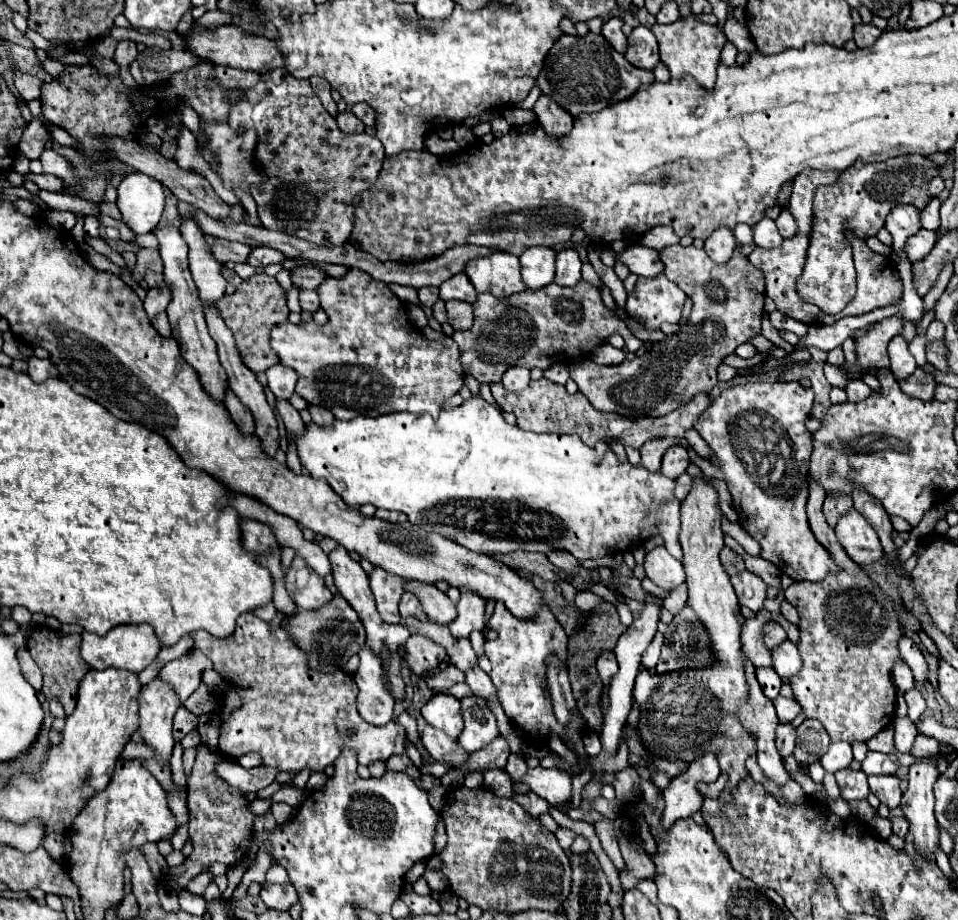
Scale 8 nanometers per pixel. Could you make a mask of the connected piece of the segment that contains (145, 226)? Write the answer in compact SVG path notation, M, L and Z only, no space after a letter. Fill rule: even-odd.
M130 173L118 185L118 209L134 233L150 233L164 211L164 189L160 181L144 173Z

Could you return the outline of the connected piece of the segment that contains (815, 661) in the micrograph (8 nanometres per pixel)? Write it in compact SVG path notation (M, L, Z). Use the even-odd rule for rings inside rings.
M808 477L808 481L810 495L806 513L810 529L842 571L820 583L798 581L786 589L786 599L800 613L798 651L804 661L800 673L790 679L790 687L802 713L808 719L818 719L832 741L868 741L890 727L894 719L896 687L890 671L898 657L898 637L902 629L884 593L878 591L870 577L846 555L844 547L838 545L834 529L824 521L824 489L820 489L812 477Z

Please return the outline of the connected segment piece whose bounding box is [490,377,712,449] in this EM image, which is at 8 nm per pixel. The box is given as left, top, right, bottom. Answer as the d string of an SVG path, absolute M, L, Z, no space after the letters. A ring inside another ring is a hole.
M538 379L530 381L526 389L520 393L512 393L504 389L502 383L492 383L492 395L496 403L502 407L502 411L510 411L516 415L516 423L522 429L536 431L536 433L576 433L586 445L596 445L598 441L620 441L622 445L630 445L640 449L644 441L654 439L654 437L682 437L686 429L690 429L700 417L700 413L712 403L710 393L700 393L688 405L682 405L680 409L664 415L664 417L624 417L624 415L614 415L614 413L602 413L590 405L590 401L578 391L570 395L564 385L558 385L550 379Z

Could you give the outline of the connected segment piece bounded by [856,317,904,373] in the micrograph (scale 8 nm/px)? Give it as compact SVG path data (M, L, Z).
M890 317L880 323L876 323L864 337L858 339L856 343L856 353L858 353L858 363L862 367L862 373L868 371L868 367L880 367L888 369L888 355L886 355L886 345L892 337L900 335L902 331L902 319L900 317Z

